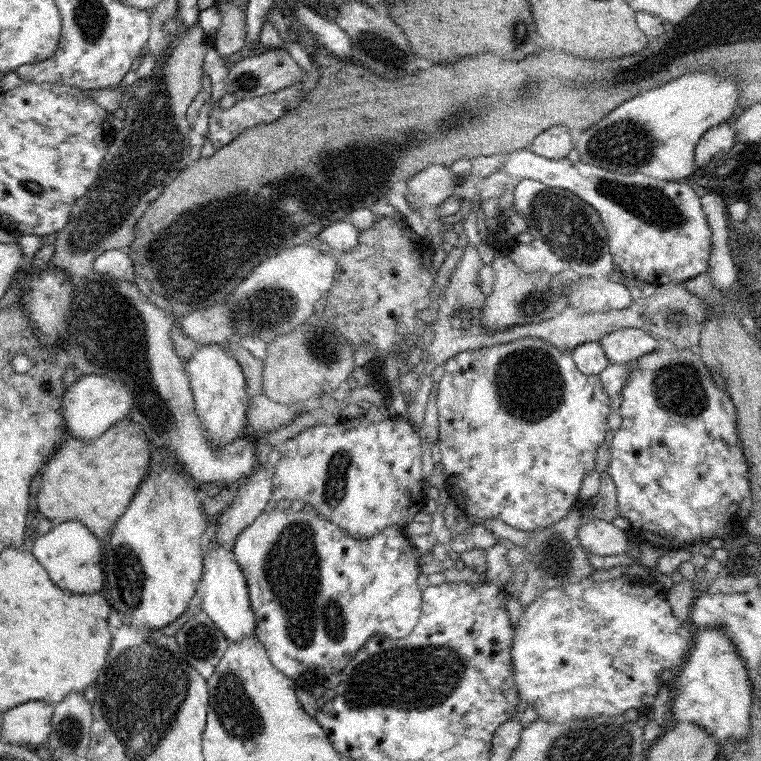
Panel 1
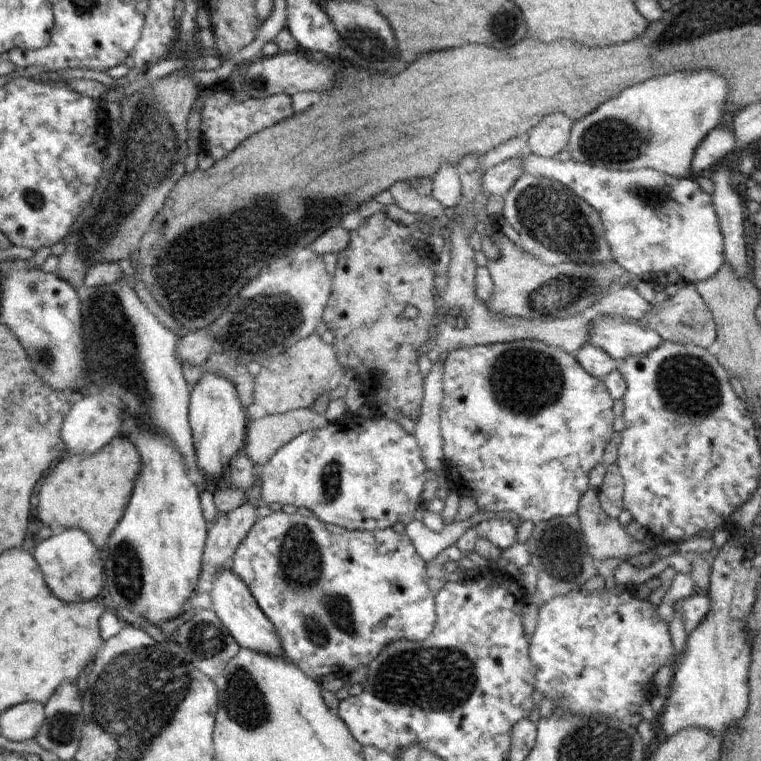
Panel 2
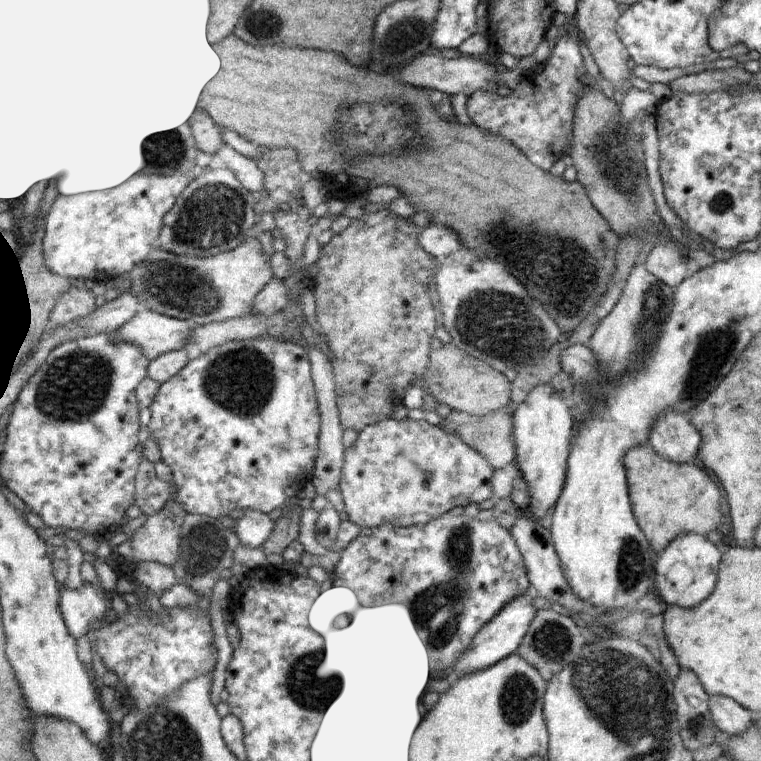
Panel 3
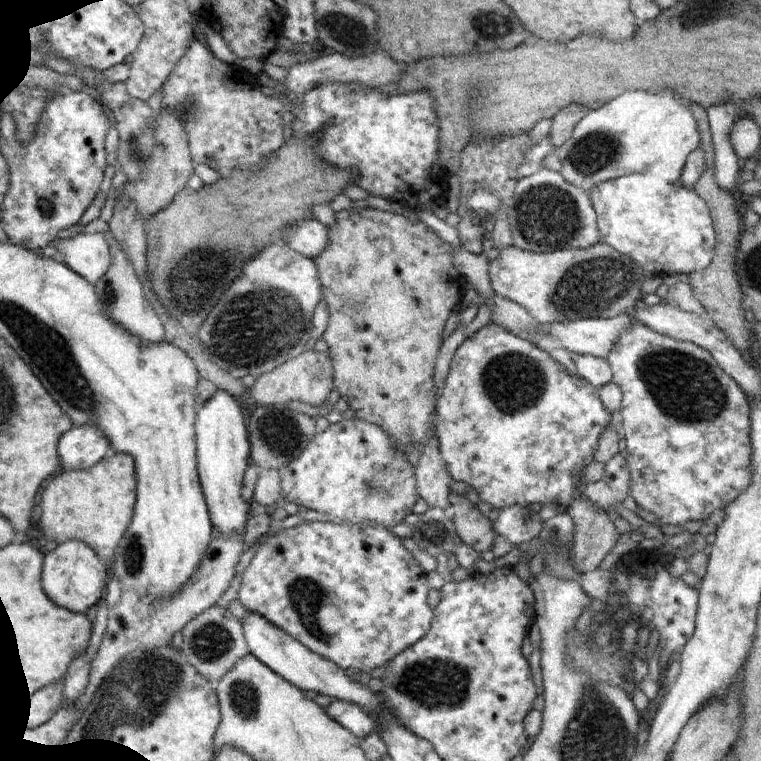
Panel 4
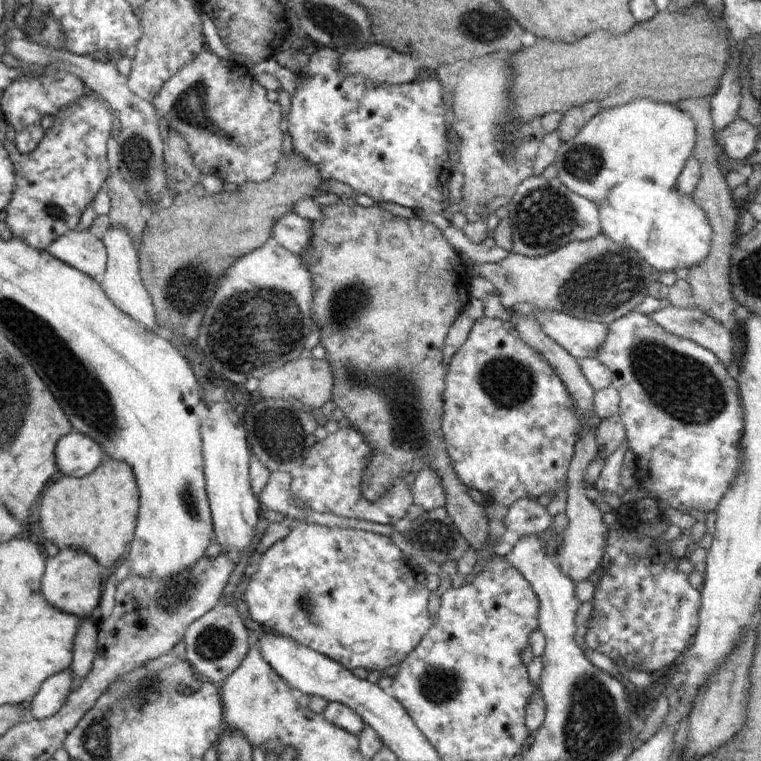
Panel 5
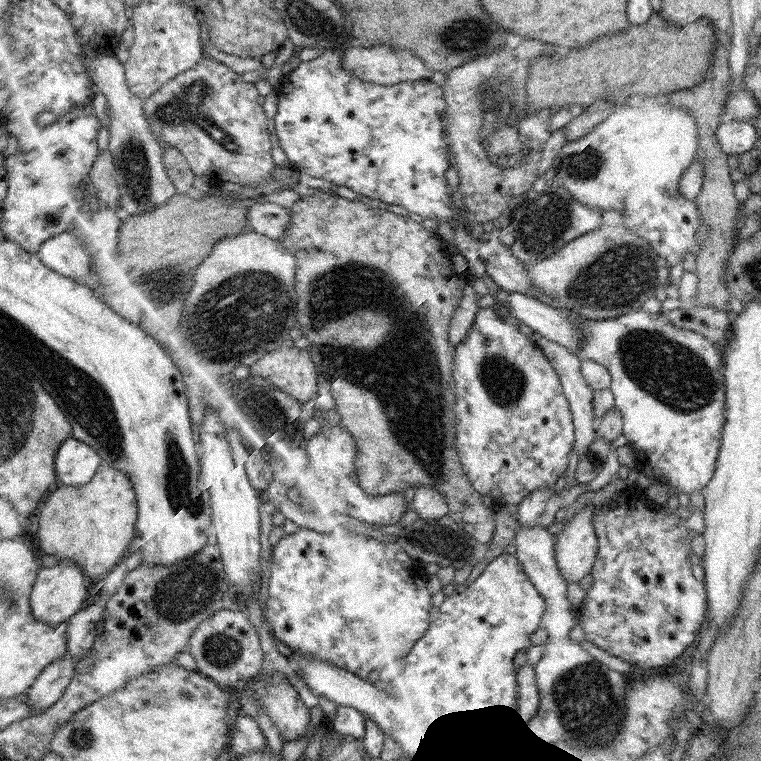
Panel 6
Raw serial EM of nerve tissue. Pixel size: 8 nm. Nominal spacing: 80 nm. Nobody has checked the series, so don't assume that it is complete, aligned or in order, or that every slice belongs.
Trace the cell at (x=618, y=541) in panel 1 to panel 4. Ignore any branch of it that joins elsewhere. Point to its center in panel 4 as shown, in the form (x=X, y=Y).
(x=596, y=536)

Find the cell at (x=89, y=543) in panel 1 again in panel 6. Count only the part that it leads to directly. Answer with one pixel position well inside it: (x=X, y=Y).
(x=60, y=593)

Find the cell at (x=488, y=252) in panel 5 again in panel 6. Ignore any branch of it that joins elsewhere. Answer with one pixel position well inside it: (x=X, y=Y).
(x=546, y=217)

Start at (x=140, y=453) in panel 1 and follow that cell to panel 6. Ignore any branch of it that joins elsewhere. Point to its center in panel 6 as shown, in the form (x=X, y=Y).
(x=95, y=525)

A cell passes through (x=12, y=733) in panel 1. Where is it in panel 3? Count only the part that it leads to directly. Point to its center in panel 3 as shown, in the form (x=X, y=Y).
(x=725, y=714)

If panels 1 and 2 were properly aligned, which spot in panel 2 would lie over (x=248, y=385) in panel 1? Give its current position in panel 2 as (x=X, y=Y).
(x=243, y=396)

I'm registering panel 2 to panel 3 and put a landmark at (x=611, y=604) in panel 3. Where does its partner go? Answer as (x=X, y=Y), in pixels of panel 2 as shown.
(x=149, y=604)

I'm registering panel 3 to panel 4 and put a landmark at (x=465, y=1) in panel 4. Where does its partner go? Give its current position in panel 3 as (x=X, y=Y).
(x=295, y=1)

